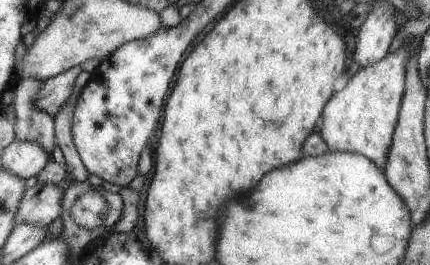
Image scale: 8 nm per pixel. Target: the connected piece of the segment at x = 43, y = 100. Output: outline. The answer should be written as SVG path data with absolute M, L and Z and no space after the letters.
M81 66L72 67L68 72L65 71L44 81L42 90L35 94L35 106L39 105L39 109L55 117L69 99L75 87L75 80L82 72Z

